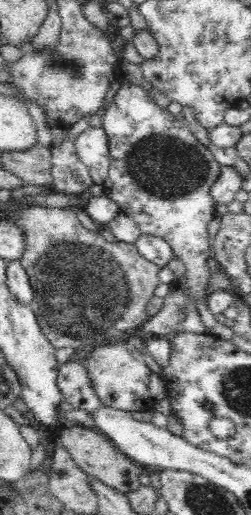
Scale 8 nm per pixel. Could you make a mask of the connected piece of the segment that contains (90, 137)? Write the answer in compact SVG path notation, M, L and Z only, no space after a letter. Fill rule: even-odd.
M89 125L83 133L79 133L75 141L77 157L79 161L89 167L91 179L95 185L103 185L105 179L109 177L109 137L103 127L93 127Z

